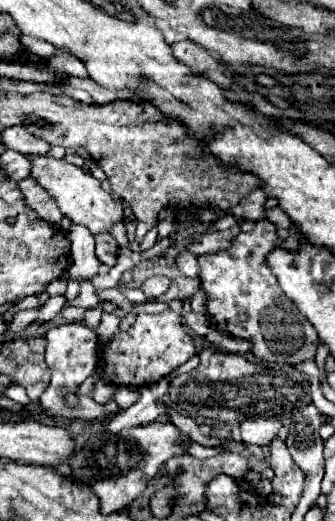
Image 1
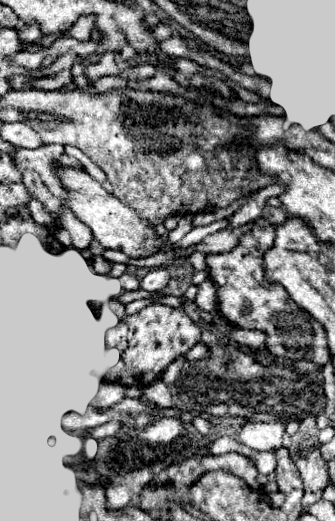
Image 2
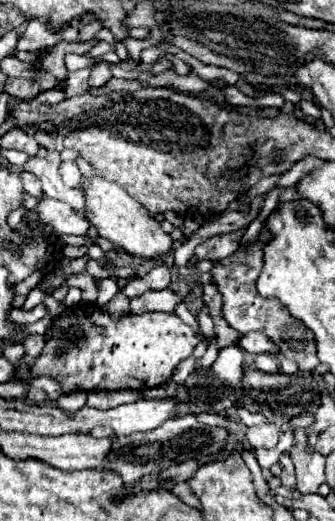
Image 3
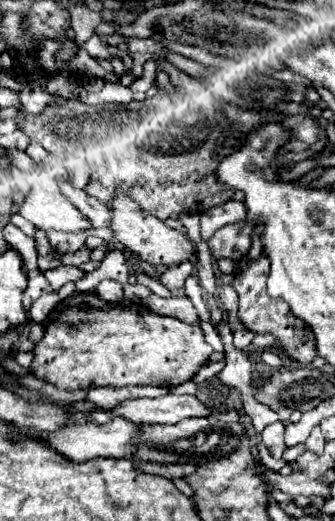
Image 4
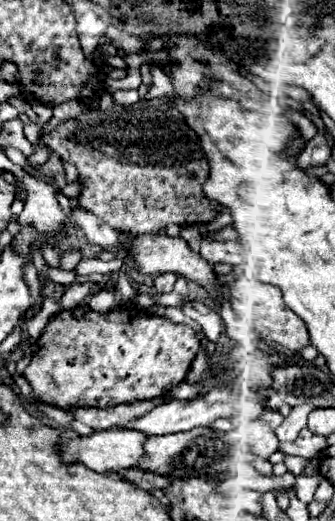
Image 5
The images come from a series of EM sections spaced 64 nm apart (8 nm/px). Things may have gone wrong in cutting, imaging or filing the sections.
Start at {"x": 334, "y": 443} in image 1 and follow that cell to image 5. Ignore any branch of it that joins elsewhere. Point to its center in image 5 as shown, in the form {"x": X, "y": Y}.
{"x": 323, "y": 421}

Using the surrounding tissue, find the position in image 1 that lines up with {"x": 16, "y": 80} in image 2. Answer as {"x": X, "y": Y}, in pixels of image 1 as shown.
{"x": 17, "y": 83}

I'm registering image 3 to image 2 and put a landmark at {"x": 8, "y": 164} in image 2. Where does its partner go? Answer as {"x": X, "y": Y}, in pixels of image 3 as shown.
{"x": 9, "y": 174}

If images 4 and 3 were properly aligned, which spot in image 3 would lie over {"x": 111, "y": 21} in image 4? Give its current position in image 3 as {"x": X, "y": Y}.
{"x": 112, "y": 12}

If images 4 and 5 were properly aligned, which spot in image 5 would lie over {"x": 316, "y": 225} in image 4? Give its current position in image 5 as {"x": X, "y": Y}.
{"x": 304, "y": 225}

